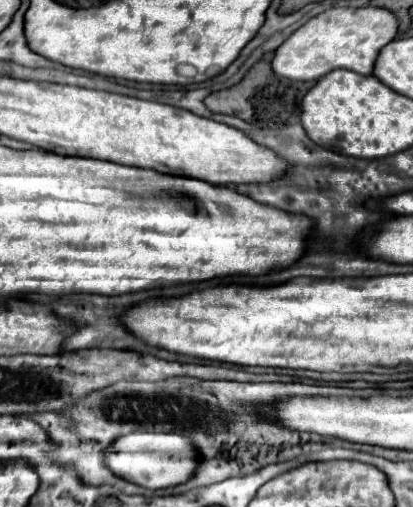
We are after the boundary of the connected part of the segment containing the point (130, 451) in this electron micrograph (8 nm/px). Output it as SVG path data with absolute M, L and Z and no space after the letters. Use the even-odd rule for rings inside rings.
M131 433L119 437L101 455L115 475L147 489L161 489L183 483L195 473L199 465L199 457L189 437L177 433Z

